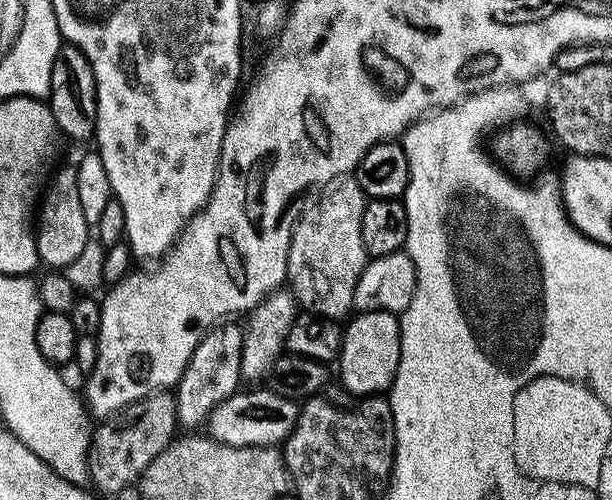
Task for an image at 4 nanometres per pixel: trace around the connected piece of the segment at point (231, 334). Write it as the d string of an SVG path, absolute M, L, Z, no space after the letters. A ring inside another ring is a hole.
M228 319L208 330L194 347L194 355L186 363L184 373L174 389L176 399L176 419L185 430L192 431L195 425L203 426L208 417L230 395L238 392L242 385L240 368L242 367L242 343L245 326L235 325Z

